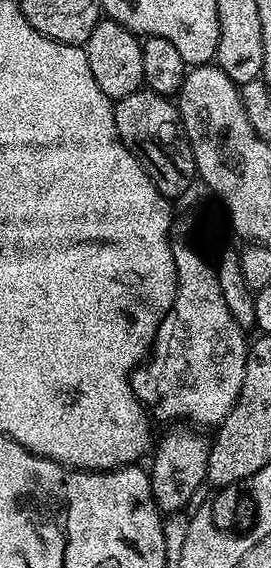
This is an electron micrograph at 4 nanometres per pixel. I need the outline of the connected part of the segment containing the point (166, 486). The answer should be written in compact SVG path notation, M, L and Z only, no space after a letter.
M178 424L175 430L157 439L156 449L153 451L154 463L150 466L148 477L150 491L159 511L166 516L174 516L189 504L194 498L194 493L201 488L202 482L207 481L208 456L210 455L211 443L206 442L205 433L191 428L186 424Z

